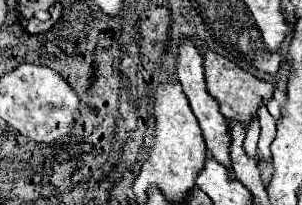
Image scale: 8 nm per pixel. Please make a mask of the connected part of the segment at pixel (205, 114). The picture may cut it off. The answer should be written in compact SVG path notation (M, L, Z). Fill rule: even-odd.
M182 41L180 45L180 53L178 53L178 63L176 63L176 75L182 83L182 89L184 89L184 95L188 97L190 101L190 107L202 127L202 133L204 133L204 139L206 139L206 145L208 145L208 151L212 153L212 157L222 163L226 169L228 169L228 177L230 179L236 179L234 175L234 169L230 165L230 143L232 143L232 133L230 133L230 123L228 119L220 113L220 107L218 107L218 101L208 93L206 89L206 77L204 77L204 59L202 55L198 53L198 49L194 47L192 41Z

